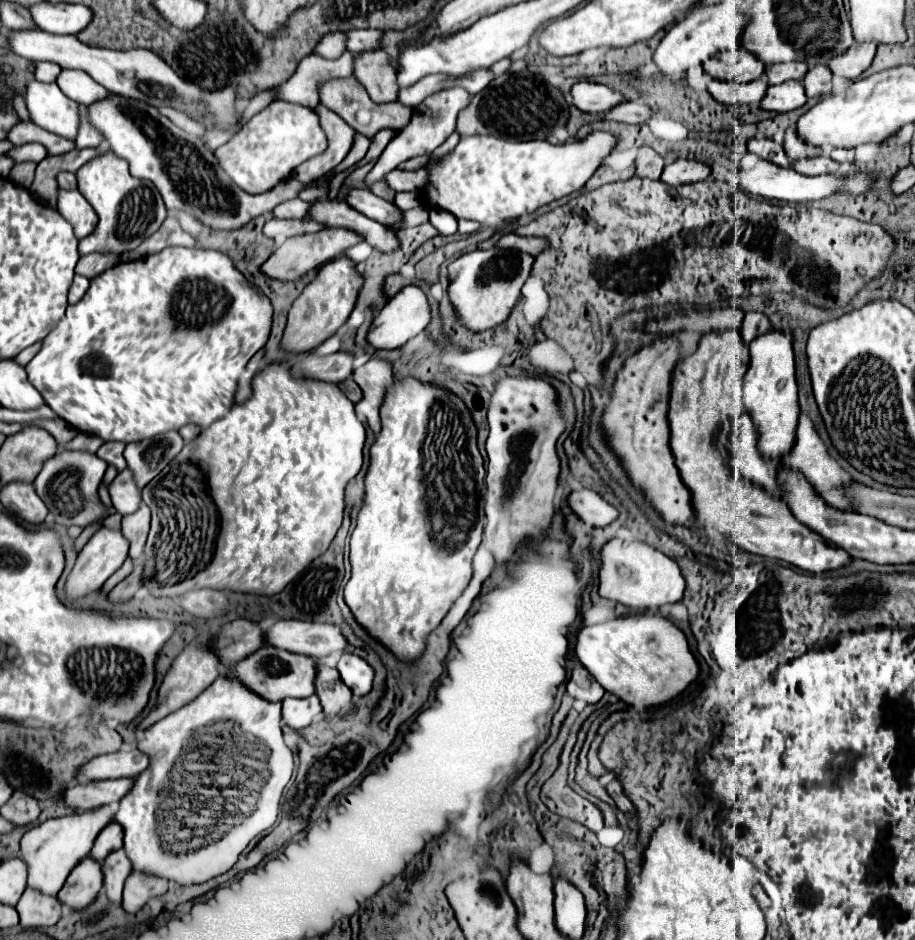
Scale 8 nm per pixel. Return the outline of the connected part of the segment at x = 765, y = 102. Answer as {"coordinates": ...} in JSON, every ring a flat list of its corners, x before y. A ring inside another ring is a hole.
{"coordinates":[[787,80,785,84,767,88,761,100,761,108,773,110,773,112,789,112,789,110,801,108,805,102,807,102,807,96,805,96,803,84,799,80]]}

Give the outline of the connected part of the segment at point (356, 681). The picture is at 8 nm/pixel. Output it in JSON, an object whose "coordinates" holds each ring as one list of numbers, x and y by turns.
{"coordinates":[[343,654,337,664,337,670,339,670,345,686,351,690,353,698,365,696,371,690,373,668,363,658,359,658,355,654]]}

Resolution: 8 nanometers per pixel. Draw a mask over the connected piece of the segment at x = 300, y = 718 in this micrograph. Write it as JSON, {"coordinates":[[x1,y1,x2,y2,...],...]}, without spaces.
{"coordinates":[[317,696,309,698,285,698,283,700,283,722,295,730,303,730,311,726,319,716,323,708,317,700]]}

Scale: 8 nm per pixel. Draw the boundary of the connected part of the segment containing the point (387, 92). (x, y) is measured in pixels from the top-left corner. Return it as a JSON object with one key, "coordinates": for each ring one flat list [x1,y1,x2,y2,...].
{"coordinates":[[383,50,361,52,353,58,353,74,365,86,375,104,395,102,399,94,397,76,389,64,389,56]]}

